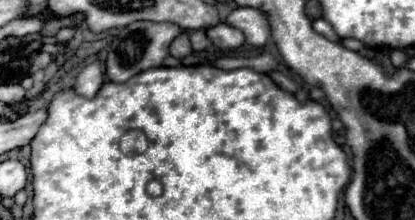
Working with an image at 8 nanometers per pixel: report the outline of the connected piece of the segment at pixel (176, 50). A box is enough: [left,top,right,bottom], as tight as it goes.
[170,33,192,59]

